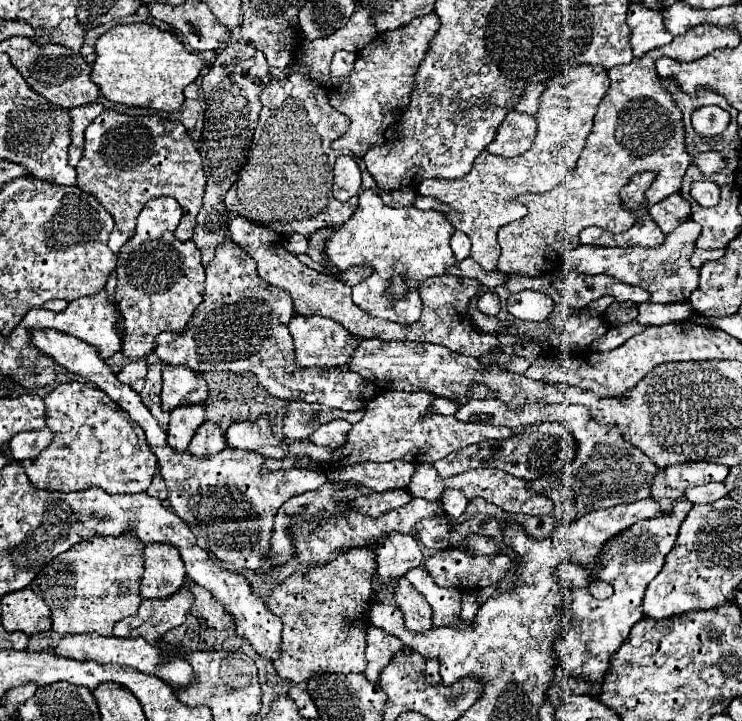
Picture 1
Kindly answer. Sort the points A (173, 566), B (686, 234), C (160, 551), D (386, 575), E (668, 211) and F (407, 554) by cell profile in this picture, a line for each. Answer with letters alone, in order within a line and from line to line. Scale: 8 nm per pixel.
A C
B
D F
E

